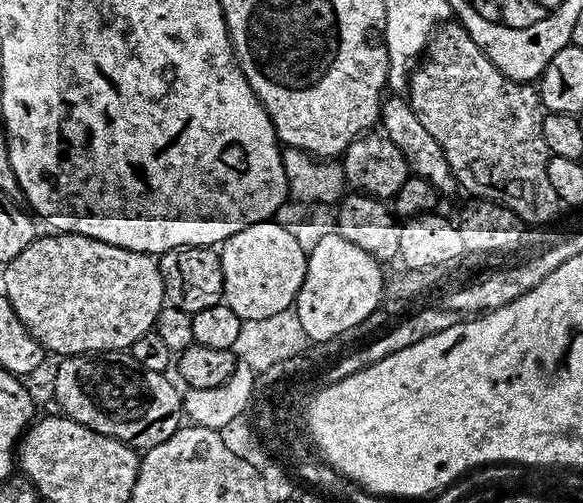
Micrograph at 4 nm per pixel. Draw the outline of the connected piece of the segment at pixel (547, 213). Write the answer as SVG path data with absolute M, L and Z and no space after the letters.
M446 22L434 31L429 38L427 55L421 62L414 72L412 69L408 73L407 99L427 134L443 146L443 154L447 154L458 185L466 188L470 197L491 200L511 209L526 225L545 224L555 219L563 205L551 187L551 178L547 178L550 155L543 142L543 105L538 89L532 83L504 76L459 22Z

